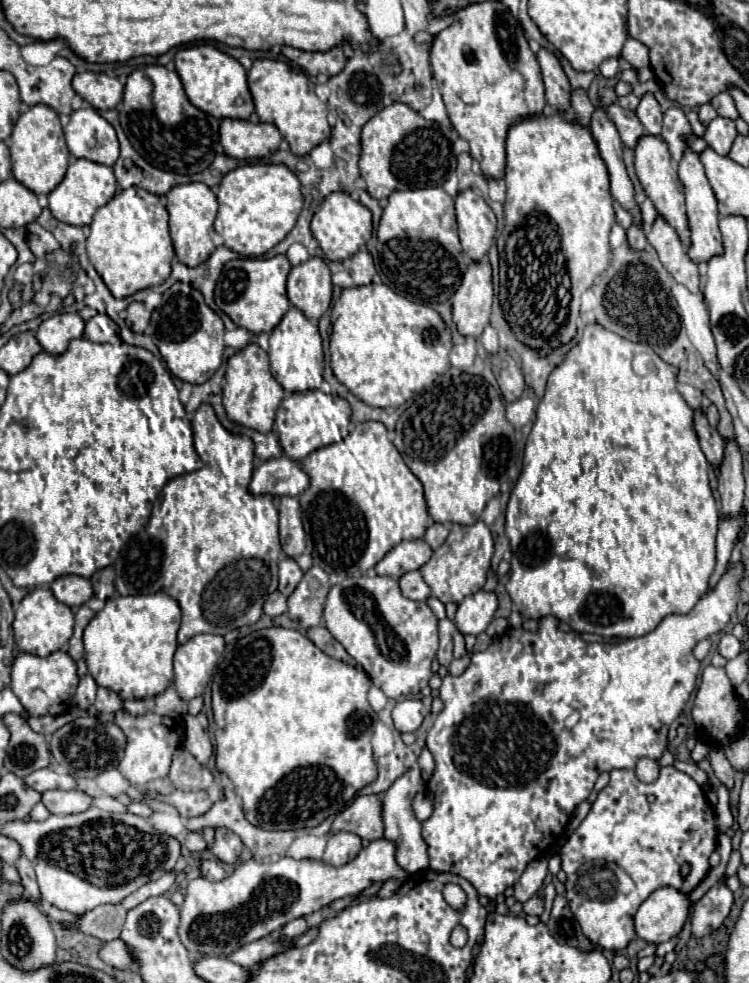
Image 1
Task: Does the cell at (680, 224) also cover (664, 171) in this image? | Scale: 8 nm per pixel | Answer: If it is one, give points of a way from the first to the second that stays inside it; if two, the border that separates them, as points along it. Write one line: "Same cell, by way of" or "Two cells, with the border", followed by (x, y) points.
Same cell, by way of (670, 198)

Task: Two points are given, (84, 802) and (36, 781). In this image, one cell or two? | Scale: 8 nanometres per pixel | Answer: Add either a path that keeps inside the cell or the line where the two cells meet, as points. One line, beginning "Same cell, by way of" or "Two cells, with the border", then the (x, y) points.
Two cells, with the border (42, 794), (45, 791), (55, 789), (63, 791), (72, 791), (79, 789)

